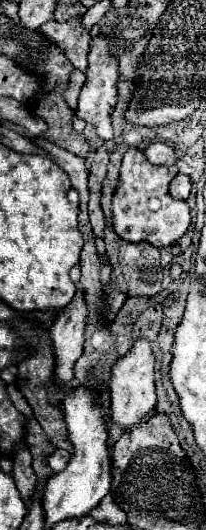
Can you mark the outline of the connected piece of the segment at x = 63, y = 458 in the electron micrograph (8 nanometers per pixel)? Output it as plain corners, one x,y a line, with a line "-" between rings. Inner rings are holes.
57,449
51,457
49,457
49,467
57,473
57,471
63,471
65,467
67,467
67,463
69,463
69,459
71,459
71,455
67,453
67,451
63,451
63,449

